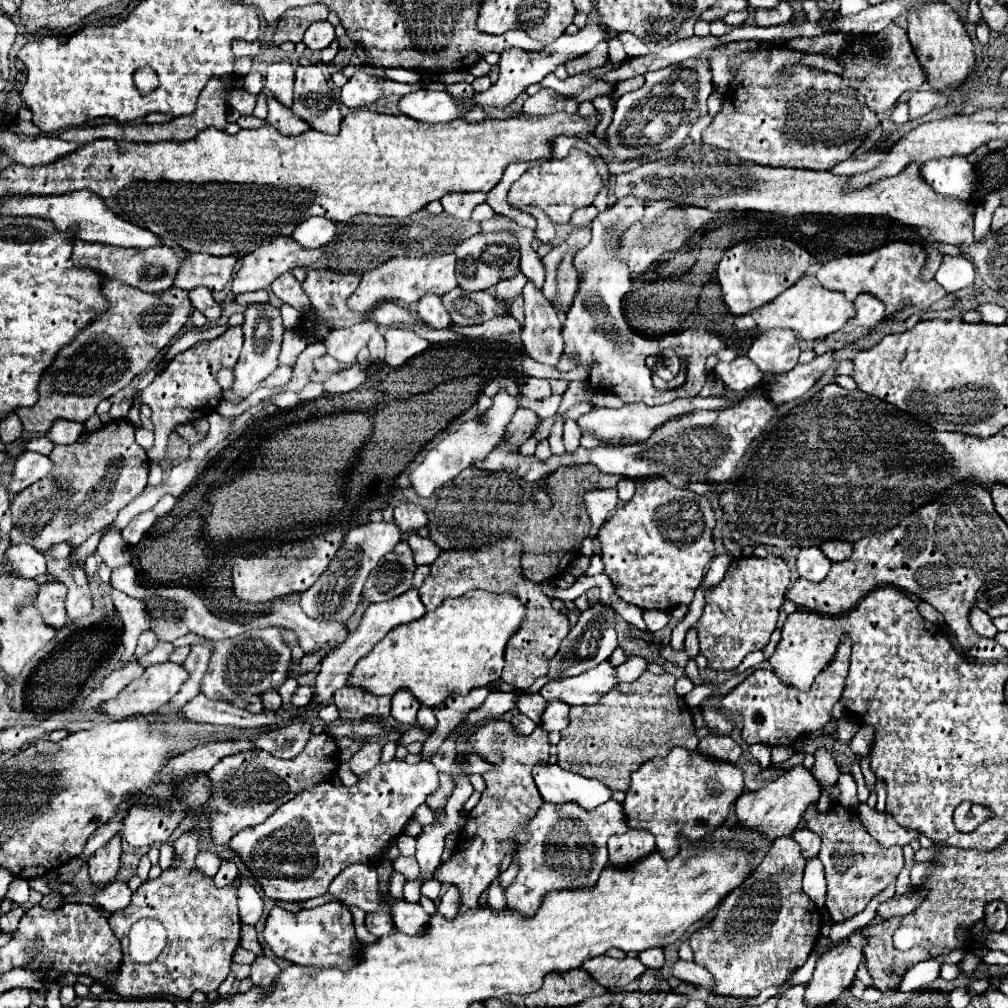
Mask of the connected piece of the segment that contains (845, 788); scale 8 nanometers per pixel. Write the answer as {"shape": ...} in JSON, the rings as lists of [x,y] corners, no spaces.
{"shape":[[[842,773],[838,779],[838,787],[840,787],[840,805],[846,809],[856,809],[860,805],[858,797],[856,797],[856,783],[852,779],[850,773]]]}

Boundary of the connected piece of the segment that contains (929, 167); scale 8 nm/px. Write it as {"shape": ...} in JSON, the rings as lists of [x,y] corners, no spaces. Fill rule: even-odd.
{"shape":[[[942,157],[922,165],[922,177],[942,197],[968,201],[976,189],[976,175],[966,157]]]}

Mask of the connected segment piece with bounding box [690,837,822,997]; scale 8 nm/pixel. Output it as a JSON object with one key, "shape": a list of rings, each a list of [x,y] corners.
{"shape":[[[790,837],[776,839],[768,855],[752,871],[752,875],[738,889],[734,889],[724,899],[724,903],[720,903],[714,919],[690,935],[694,961],[706,967],[716,979],[716,987],[710,989],[712,993],[730,995],[730,997],[756,997],[766,987],[782,985],[794,967],[804,965],[808,953],[814,949],[818,941],[822,927],[822,917],[818,913],[818,907],[802,891],[804,865],[806,859],[802,857],[800,847]]]}

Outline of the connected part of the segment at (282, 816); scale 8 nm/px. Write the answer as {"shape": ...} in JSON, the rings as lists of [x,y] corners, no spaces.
{"shape":[[[478,687],[468,695],[450,695],[434,707],[438,725],[426,739],[416,765],[392,759],[388,763],[378,763],[352,787],[320,783],[308,791],[300,791],[258,827],[242,829],[230,841],[230,847],[256,875],[264,893],[278,901],[304,901],[324,895],[326,887],[330,887],[330,879],[334,879],[338,871],[350,867],[350,863],[376,867],[390,849],[390,843],[402,835],[418,805],[422,805],[440,785],[438,771],[430,757],[452,727],[460,725],[472,709],[478,709],[488,693],[488,687]]]}

